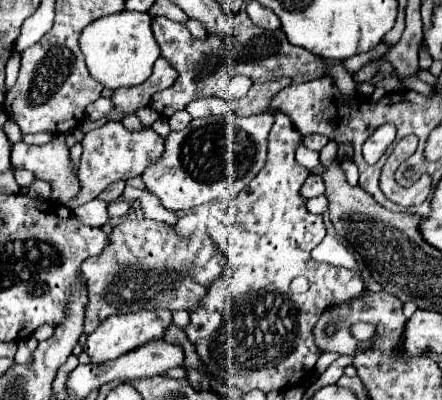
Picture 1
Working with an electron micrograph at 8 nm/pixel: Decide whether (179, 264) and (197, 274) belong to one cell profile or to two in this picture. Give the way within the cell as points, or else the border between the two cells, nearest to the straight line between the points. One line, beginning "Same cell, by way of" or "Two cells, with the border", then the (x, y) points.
Same cell, by way of (188, 265)

